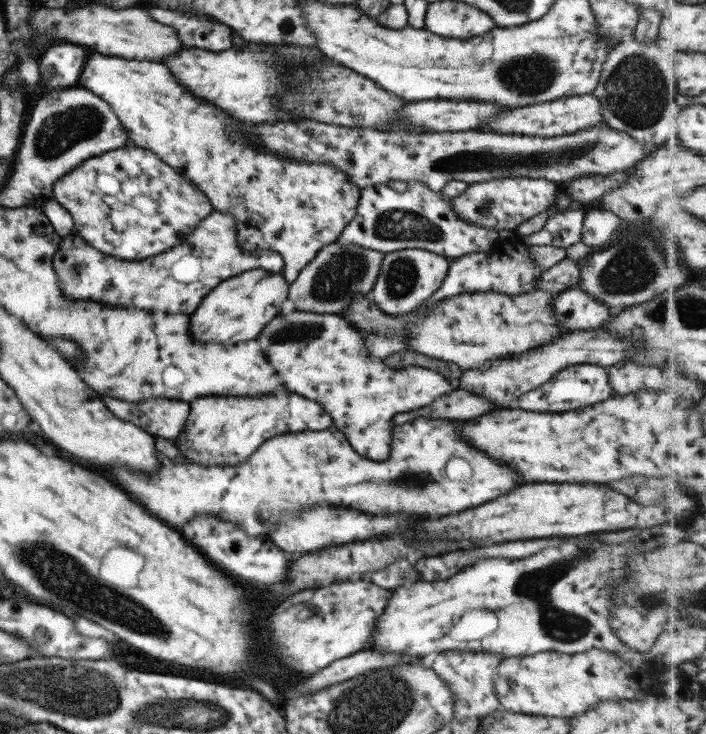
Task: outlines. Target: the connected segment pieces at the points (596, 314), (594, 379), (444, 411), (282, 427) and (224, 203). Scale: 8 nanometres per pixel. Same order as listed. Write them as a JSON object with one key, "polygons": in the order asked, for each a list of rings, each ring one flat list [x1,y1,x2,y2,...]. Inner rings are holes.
{"polygons":[[[579,287,575,289,565,289,561,291,553,300,551,300,552,314,556,318,556,323,566,330,588,330,603,327,604,324,613,316,609,309,598,300,591,298]],[[577,364,575,370,563,368,547,384,541,384,541,388,534,388,519,395,513,407,527,412,565,412,565,410,571,410,571,408,581,409,589,406,589,404,601,402,609,396,611,396,611,388,607,384,605,368,599,368,595,364]],[[455,390,449,396,441,396,432,400,431,404,422,406,411,412,395,413,392,418,394,425,411,422,414,418,441,418,441,420,467,420,481,416,495,408,491,402,485,402,479,396,471,396,465,390]],[[273,392,257,398,202,396,188,405,187,424,184,424,182,435,175,445,187,463,201,466,235,466,247,460,259,448,259,440,267,440,275,434,322,431,332,426,319,404,291,392]],[[90,50,86,56,78,85,103,99,122,124,130,144,155,153,165,164,174,168,207,198,213,211,228,212,235,221,236,241,241,250,272,250,282,256,282,276,291,284,299,271,324,246,336,242,339,233,353,218,360,191,349,182,343,172,330,164,313,164,283,158,256,146,256,142,245,140,237,132,237,122,224,110,199,102,167,72,165,66,155,62,125,60,115,56,103,56]]]}

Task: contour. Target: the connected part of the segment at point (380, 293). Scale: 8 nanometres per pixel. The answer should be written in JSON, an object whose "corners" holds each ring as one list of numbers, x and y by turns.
{"corners":[[410,248,388,252,381,260,378,279,374,280,368,297,389,316,406,315,421,307,440,287,450,259,428,250]]}

